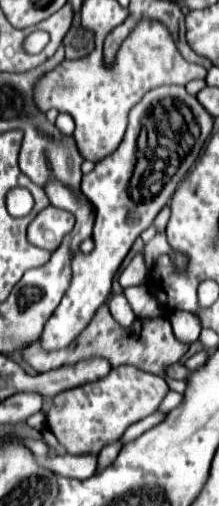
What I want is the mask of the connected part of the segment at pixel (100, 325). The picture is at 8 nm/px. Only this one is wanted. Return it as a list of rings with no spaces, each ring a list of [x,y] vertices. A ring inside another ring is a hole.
[[[100,306],[100,310],[96,312],[96,316],[92,318],[92,322],[88,324],[88,328],[72,342],[72,346],[58,350],[58,352],[44,352],[40,348],[40,342],[34,342],[32,346],[22,350],[24,362],[28,362],[32,368],[36,368],[38,372],[48,372],[52,368],[58,368],[62,364],[72,364],[84,358],[92,358],[92,356],[102,356],[108,358],[112,362],[112,366],[122,366],[122,364],[132,364],[140,370],[146,372],[154,372],[156,376],[164,376],[166,378],[166,370],[174,364],[180,362],[180,358],[186,354],[188,346],[178,342],[176,336],[172,334],[170,322],[168,318],[156,318],[156,320],[136,320],[134,326],[130,326],[128,330],[122,328],[120,324],[114,324],[108,306]]]

